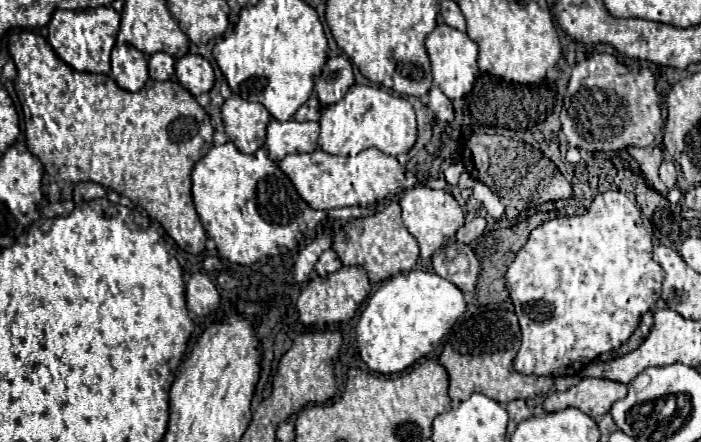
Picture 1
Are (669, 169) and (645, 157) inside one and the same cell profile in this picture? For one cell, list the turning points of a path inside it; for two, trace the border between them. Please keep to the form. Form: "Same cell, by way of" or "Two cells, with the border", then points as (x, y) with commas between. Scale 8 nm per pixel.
Two cells, with the border (665, 159), (662, 162), (662, 165), (660, 166), (659, 175), (660, 180), (669, 188), (669, 191)

